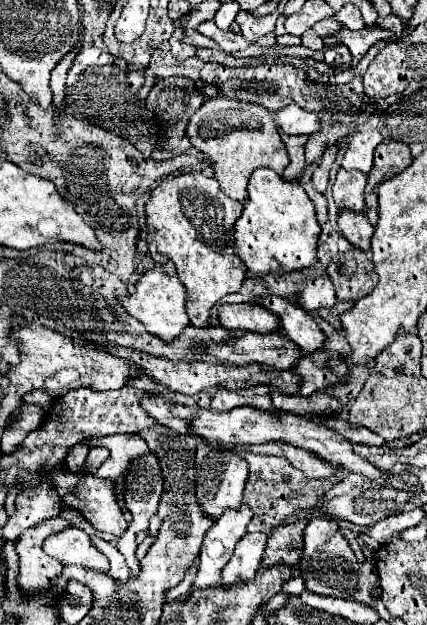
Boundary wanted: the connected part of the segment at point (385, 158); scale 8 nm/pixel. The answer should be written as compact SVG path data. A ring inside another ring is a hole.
M385 140L377 146L375 150L375 164L369 172L369 180L365 186L365 216L369 218L369 222L375 226L377 224L377 186L379 182L385 182L393 176L397 176L399 172L403 172L409 164L411 164L411 152L409 146L405 142L393 142L393 140Z

